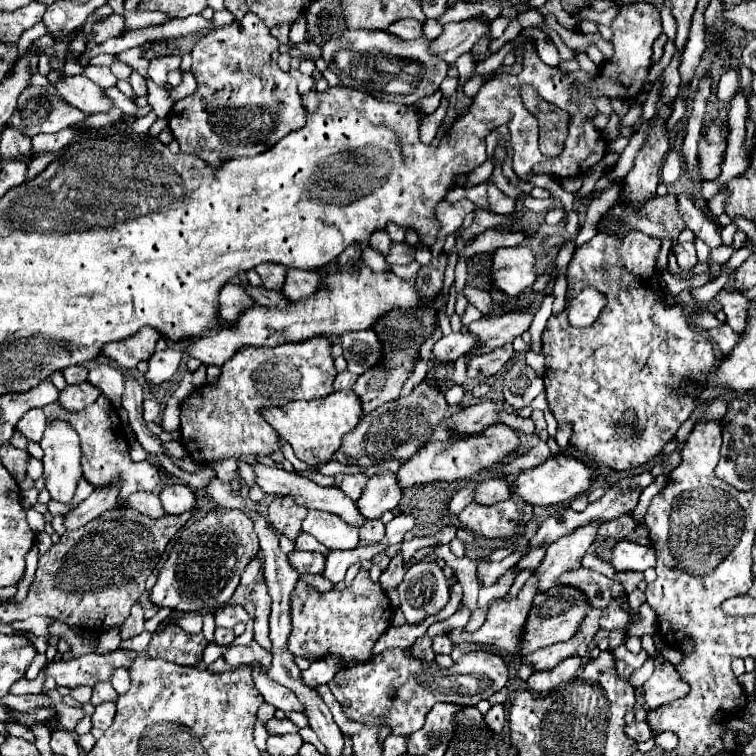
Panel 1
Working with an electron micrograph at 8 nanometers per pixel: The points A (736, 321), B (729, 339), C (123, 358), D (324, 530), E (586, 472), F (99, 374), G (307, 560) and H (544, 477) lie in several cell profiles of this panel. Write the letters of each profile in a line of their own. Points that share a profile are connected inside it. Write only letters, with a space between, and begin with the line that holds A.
A
B
C
D
E H
F
G

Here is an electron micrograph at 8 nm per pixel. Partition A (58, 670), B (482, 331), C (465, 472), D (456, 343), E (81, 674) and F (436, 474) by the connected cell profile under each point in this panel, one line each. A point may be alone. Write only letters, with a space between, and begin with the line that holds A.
A E
B
C F
D

